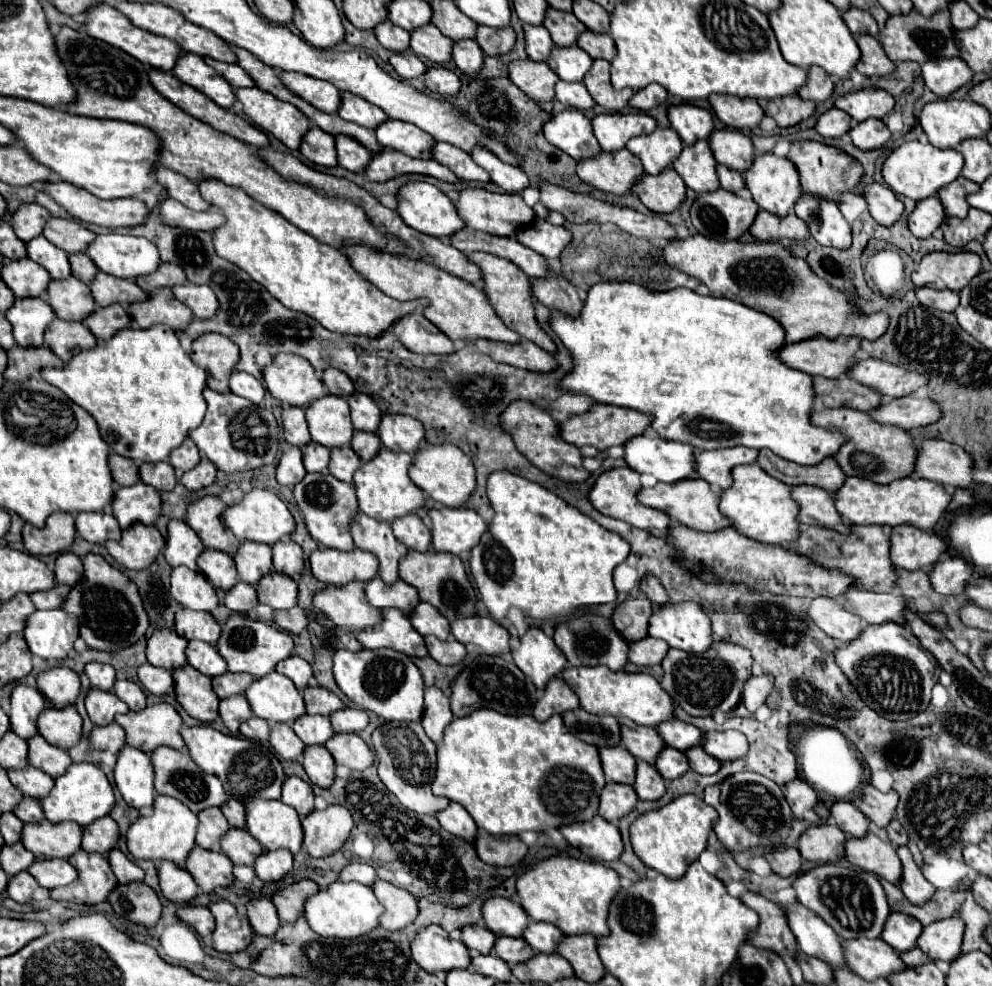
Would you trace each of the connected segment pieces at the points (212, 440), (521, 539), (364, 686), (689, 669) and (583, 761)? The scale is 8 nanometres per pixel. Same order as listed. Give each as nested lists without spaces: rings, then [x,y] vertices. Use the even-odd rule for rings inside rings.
[[[233,371],[233,375],[229,377],[229,389],[231,393],[217,393],[213,389],[203,391],[207,413],[203,423],[189,431],[189,437],[195,441],[199,451],[207,455],[215,463],[215,467],[225,473],[257,469],[261,465],[273,463],[279,449],[281,429],[271,411],[257,407],[265,395],[263,385],[249,373]]]
[[[493,471],[487,477],[487,497],[491,501],[495,517],[489,523],[487,531],[481,535],[479,543],[471,549],[469,567],[479,595],[493,619],[503,619],[513,605],[519,607],[527,617],[549,619],[569,617],[581,605],[617,601],[613,569],[623,563],[631,551],[629,543],[621,535],[603,529],[591,517],[583,515],[577,507],[565,503],[557,493],[509,471]]]
[[[341,649],[333,655],[333,675],[339,685],[339,689],[361,709],[373,711],[375,715],[387,719],[387,721],[417,721],[423,713],[423,677],[417,665],[399,651],[393,649],[359,649],[359,651],[347,651]]]
[[[729,641],[713,643],[703,653],[669,649],[661,661],[663,667],[661,687],[665,687],[669,697],[689,715],[705,717],[711,715],[715,709],[723,713],[731,713],[741,701],[741,687],[751,677],[751,663],[753,659],[749,651]]]
[[[475,709],[467,717],[453,719],[437,747],[437,769],[433,793],[445,795],[461,803],[473,817],[477,827],[491,835],[517,835],[519,831],[543,831],[547,827],[563,827],[575,821],[589,821],[597,815],[597,799],[605,787],[605,773],[599,761],[597,747],[581,743],[571,735],[561,715],[551,715],[539,723],[531,715],[511,717],[493,709]]]

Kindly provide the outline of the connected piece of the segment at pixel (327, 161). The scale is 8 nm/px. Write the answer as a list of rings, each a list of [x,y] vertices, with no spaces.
[[[311,127],[311,131],[305,135],[299,151],[303,153],[303,157],[307,157],[315,165],[323,165],[323,167],[337,165],[337,151],[335,151],[333,135],[325,135],[323,131],[317,131],[315,127]]]

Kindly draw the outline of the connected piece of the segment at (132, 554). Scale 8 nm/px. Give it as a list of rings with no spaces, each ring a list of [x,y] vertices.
[[[143,523],[125,529],[119,541],[105,541],[109,555],[129,569],[145,569],[163,551],[163,545],[157,527]]]

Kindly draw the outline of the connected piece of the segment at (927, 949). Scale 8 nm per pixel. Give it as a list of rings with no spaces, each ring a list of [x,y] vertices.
[[[959,917],[939,919],[923,929],[917,947],[929,955],[933,961],[943,959],[951,961],[961,955],[961,939],[963,939],[965,923]]]

